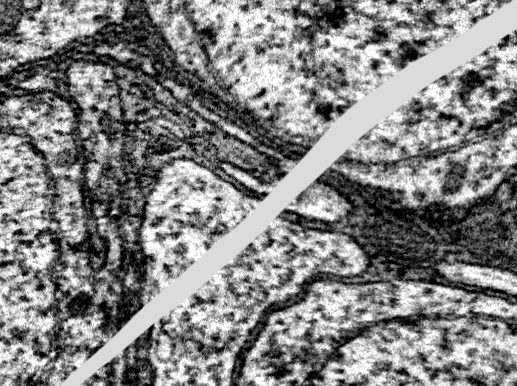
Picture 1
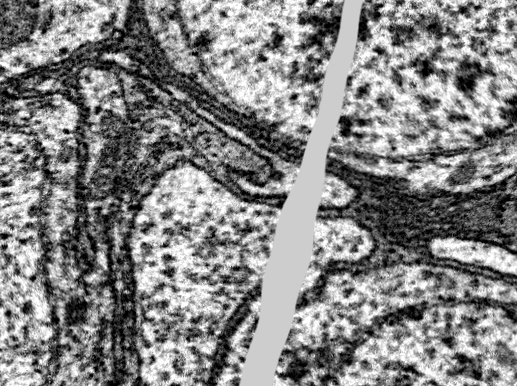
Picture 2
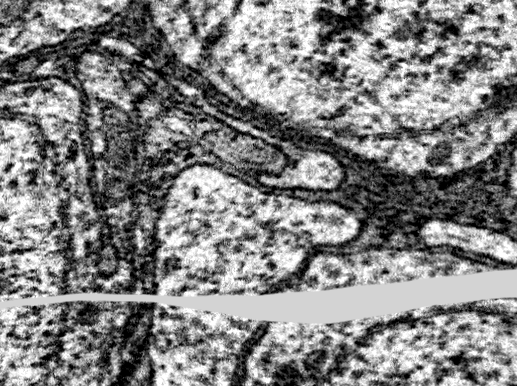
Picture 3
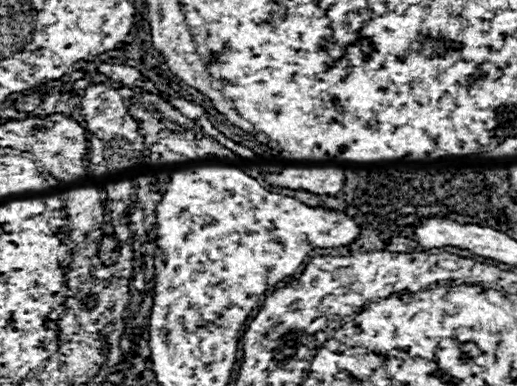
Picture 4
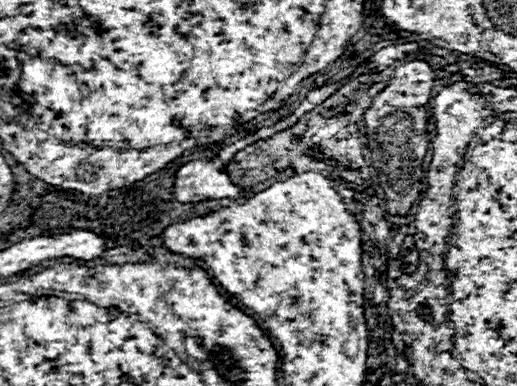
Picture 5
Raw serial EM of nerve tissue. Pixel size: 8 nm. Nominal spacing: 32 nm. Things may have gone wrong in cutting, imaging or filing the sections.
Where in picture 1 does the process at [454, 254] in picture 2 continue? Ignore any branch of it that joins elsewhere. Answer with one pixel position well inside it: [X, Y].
[499, 279]

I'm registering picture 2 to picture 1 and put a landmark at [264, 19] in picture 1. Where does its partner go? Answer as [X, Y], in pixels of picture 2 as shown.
[266, 27]

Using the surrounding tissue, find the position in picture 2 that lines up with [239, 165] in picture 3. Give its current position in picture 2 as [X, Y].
[227, 171]

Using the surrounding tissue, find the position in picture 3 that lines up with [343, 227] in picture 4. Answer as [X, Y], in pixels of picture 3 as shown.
[342, 222]

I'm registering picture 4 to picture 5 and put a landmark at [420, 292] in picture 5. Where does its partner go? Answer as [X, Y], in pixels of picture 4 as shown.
[96, 283]

